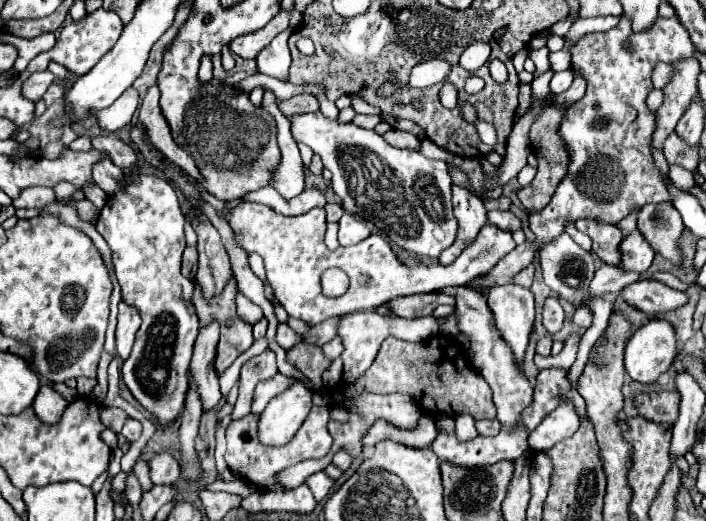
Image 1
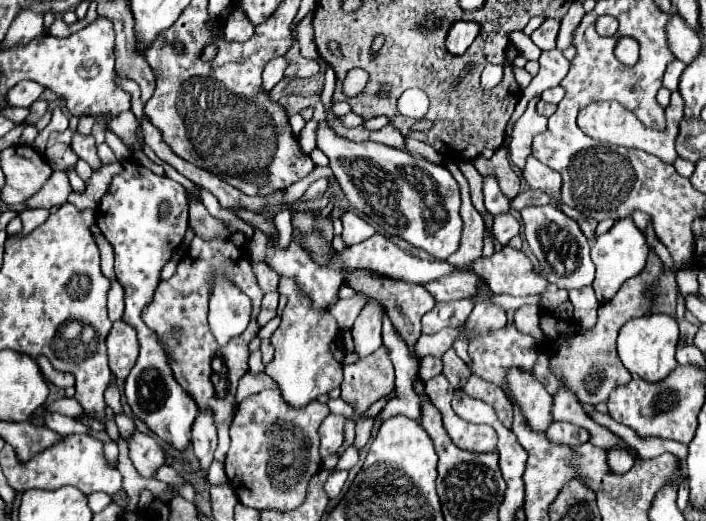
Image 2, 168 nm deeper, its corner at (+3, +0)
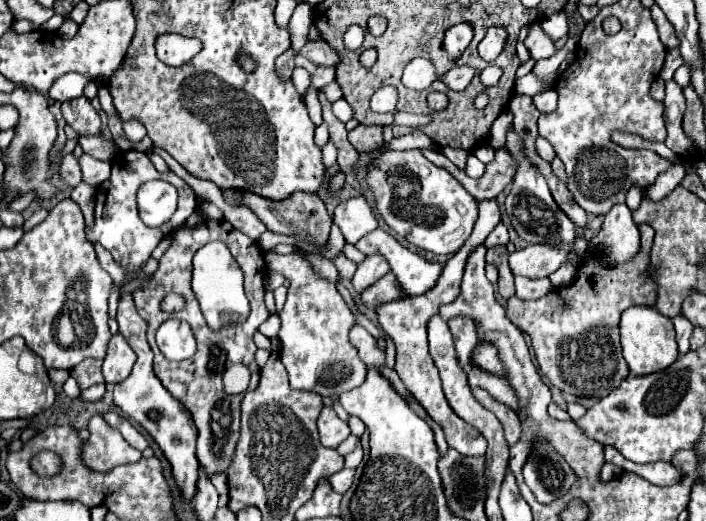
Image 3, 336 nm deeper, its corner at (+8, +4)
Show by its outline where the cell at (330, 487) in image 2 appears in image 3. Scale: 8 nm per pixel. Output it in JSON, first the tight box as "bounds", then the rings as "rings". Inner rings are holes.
{"bounds":[330,469,354,495],"rings":[[[342,469],[342,471],[338,471],[336,475],[330,477],[330,485],[332,485],[332,489],[334,489],[336,493],[344,495],[344,493],[350,489],[352,479],[354,479],[354,471],[352,471],[352,469]]]}

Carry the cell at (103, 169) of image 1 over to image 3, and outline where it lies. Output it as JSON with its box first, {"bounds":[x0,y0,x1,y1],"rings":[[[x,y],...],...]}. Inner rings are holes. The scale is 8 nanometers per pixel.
{"bounds":[62,95,100,135],"rings":[[[84,95],[64,101],[62,115],[66,123],[78,131],[78,135],[96,135],[100,131],[100,115]]]}

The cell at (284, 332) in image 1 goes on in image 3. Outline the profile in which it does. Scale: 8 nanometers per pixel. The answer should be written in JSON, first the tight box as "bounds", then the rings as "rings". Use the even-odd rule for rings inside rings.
{"bounds":[266,253,366,397],"rings":[[[266,253],[266,265],[272,271],[282,273],[288,281],[288,299],[284,303],[284,309],[280,311],[282,329],[278,333],[280,339],[280,359],[290,375],[290,387],[298,391],[316,391],[322,397],[340,395],[344,391],[350,391],[354,387],[360,387],[366,379],[366,363],[358,357],[358,349],[350,343],[350,329],[354,327],[354,313],[350,311],[344,297],[338,293],[336,285],[328,279],[320,277],[314,267],[300,255],[278,255],[278,253]]]}

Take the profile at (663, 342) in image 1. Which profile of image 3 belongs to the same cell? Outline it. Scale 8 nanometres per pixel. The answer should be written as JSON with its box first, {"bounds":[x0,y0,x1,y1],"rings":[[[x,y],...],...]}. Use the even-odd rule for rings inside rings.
{"bounds":[620,307,678,375],"rings":[[[630,307],[624,311],[620,319],[620,335],[622,335],[622,349],[624,359],[628,361],[632,375],[650,375],[656,371],[666,369],[678,359],[678,345],[672,319],[660,315],[654,307]]]}

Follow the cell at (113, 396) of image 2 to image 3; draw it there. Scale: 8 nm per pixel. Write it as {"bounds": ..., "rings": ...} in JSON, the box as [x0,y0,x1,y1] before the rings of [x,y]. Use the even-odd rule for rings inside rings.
{"bounds":[70,359,104,389],"rings":[[[84,359],[70,373],[80,383],[80,389],[86,389],[86,387],[90,387],[94,383],[104,383],[104,377],[102,377],[100,367],[102,367],[102,361],[100,359]]]}

